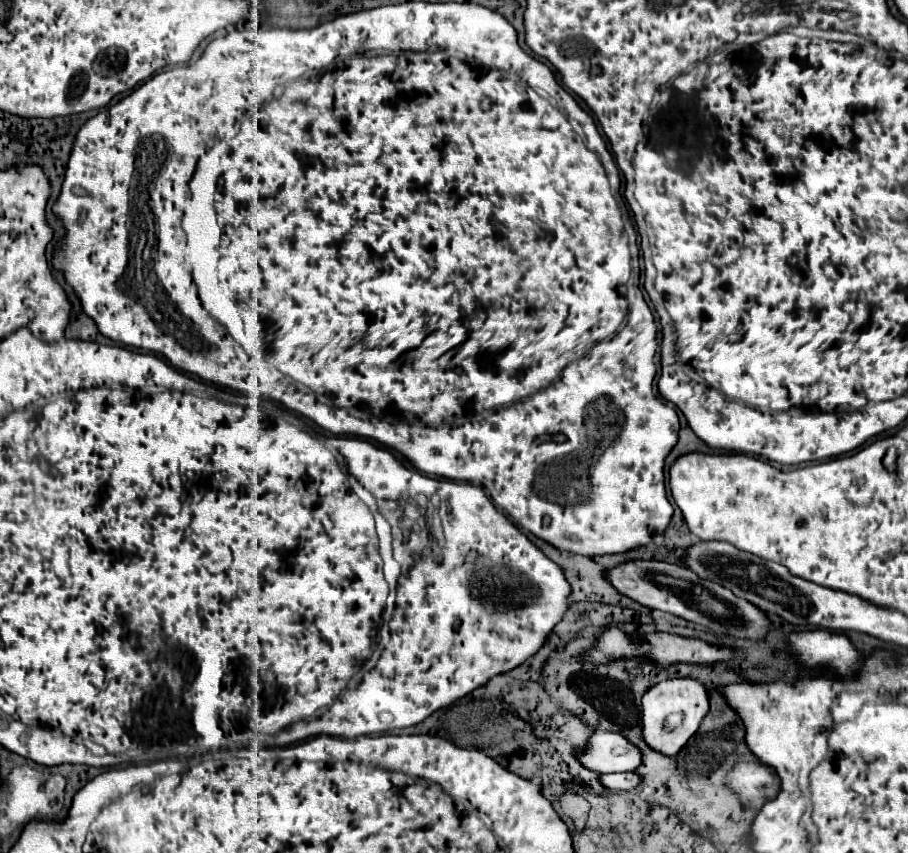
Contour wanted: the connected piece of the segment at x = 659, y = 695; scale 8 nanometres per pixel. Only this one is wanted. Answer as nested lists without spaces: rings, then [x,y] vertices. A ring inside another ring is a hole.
[[[673,679],[673,681],[661,681],[655,687],[651,687],[643,695],[643,741],[661,755],[677,755],[679,749],[689,741],[689,737],[697,731],[697,725],[701,725],[701,719],[705,717],[705,711],[709,711],[709,699],[705,687],[695,679]],[[669,713],[685,713],[685,723],[671,731],[663,731],[663,721]]]

